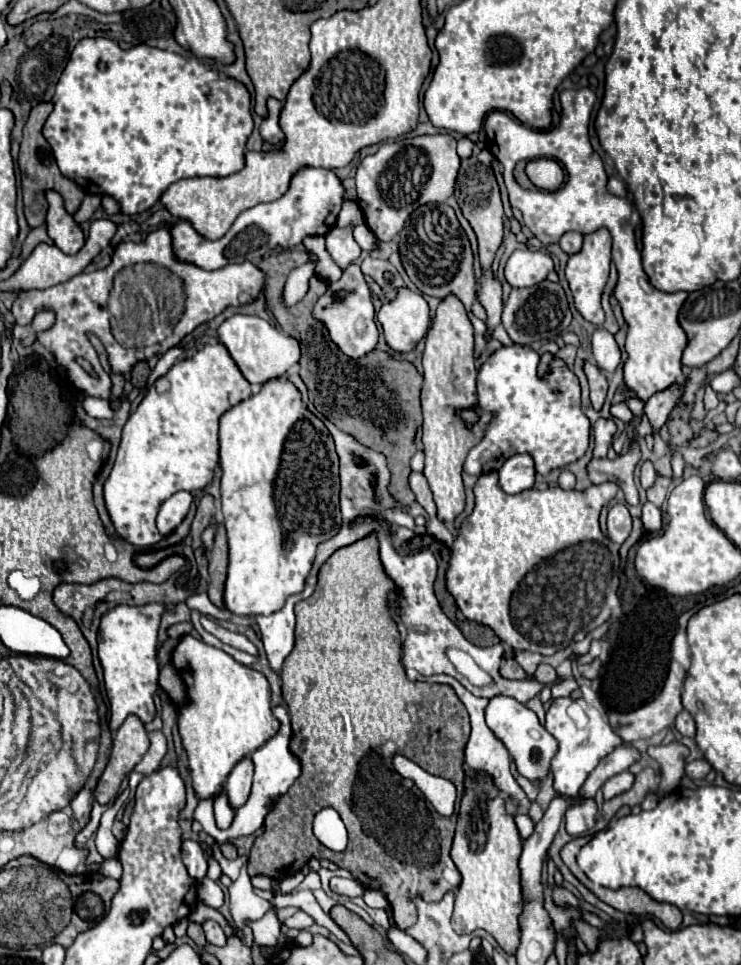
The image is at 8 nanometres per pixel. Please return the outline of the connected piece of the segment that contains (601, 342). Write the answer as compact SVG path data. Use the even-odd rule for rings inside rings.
M597 328L593 332L591 344L593 344L593 358L595 358L597 366L603 372L613 374L617 370L617 366L621 364L621 350L619 350L613 334L609 334L603 328Z

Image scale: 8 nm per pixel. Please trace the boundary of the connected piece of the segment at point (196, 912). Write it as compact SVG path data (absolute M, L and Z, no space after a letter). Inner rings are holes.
M197 904L197 906L193 908L193 912L189 914L189 920L191 920L191 922L197 922L197 924L203 924L205 920L215 920L219 926L223 926L223 930L225 930L227 936L233 934L233 930L227 926L225 918L223 918L215 908L209 908L209 906L205 906L205 904Z

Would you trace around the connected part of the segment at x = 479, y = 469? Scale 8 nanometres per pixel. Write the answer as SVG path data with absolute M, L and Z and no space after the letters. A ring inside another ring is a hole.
M513 344L495 352L481 366L479 376L477 376L479 408L491 412L493 418L487 424L485 436L467 454L467 462L463 464L463 470L467 474L481 476L493 470L493 462L505 462L513 454L523 454L523 452L533 456L537 474L547 474L555 468L563 468L567 464L573 464L581 456L585 456L587 446L589 446L589 418L581 410L581 392L579 392L577 376L567 366L565 366L565 376L563 376L563 364L559 360L553 360L549 374L539 378L537 364L539 364L539 354L535 350Z

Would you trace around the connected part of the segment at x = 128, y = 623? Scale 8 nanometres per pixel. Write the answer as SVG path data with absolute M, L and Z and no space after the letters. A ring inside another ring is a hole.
M145 604L145 606L115 606L101 618L99 626L99 660L103 666L105 690L111 702L109 728L117 730L129 714L141 718L141 722L151 722L155 716L153 694L157 690L159 664L157 664L157 632L159 618L165 604Z

